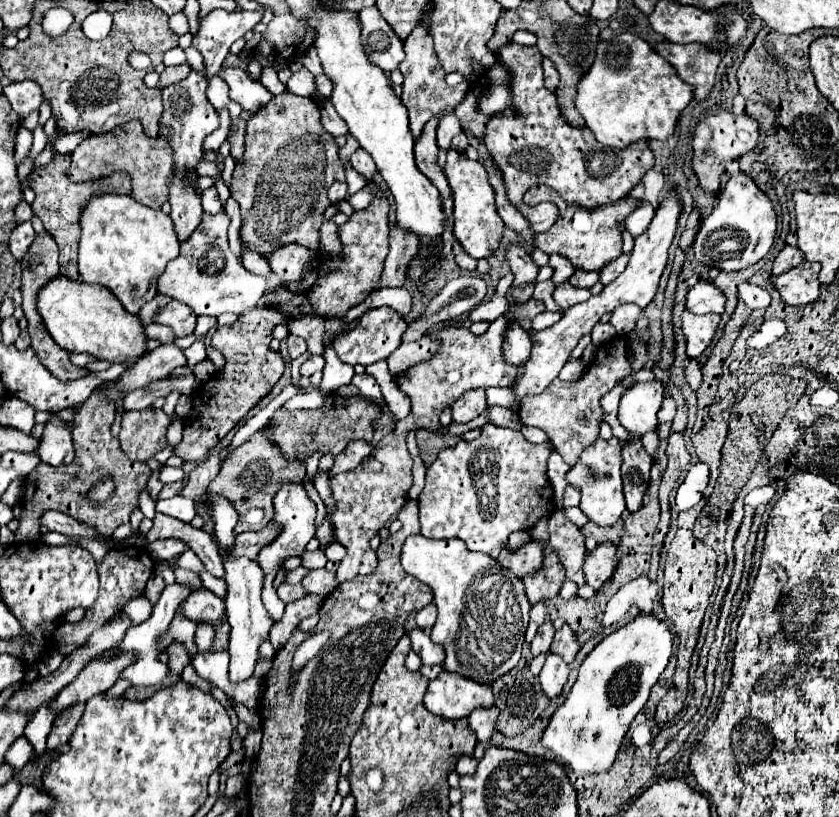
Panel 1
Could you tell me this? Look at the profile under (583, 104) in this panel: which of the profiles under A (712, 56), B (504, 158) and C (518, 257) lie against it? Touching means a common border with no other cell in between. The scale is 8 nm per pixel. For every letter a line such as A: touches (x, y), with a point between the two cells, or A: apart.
A: touches (675, 69)
B: touches (609, 146)
C: apart

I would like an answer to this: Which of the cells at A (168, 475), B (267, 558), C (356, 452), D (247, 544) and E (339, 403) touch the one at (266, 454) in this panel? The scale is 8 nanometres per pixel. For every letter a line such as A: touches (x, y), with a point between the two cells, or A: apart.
A: apart
B: touches (276, 493)
C: apart
D: touches (254, 530)
E: touches (280, 448)

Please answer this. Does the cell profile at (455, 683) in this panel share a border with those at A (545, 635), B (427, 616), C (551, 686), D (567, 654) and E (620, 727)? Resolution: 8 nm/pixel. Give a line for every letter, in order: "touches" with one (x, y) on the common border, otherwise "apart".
A: apart
B: apart
C: apart
D: apart
E: apart

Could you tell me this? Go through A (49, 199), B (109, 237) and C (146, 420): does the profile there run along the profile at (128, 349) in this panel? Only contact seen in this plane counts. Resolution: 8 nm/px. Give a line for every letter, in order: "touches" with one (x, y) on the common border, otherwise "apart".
A: touches (70, 278)
B: touches (112, 294)
C: apart

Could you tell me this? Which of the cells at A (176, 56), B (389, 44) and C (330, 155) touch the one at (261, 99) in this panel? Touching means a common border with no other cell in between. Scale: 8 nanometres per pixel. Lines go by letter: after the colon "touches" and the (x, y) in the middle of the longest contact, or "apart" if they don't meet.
A: apart
B: apart
C: touches (266, 103)

